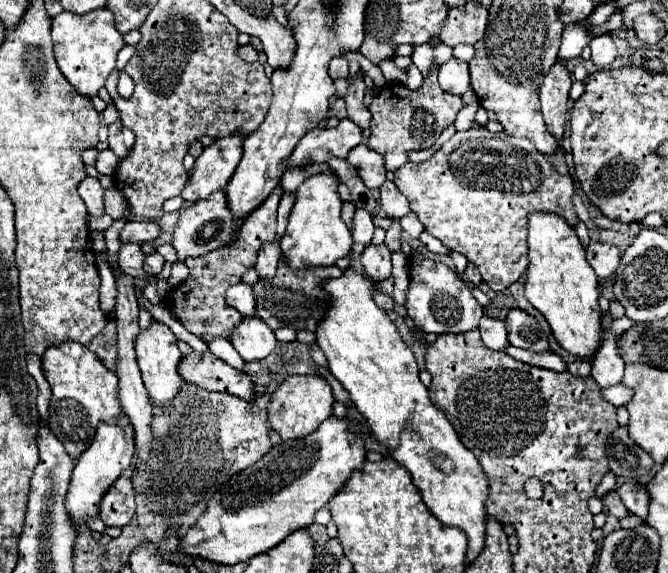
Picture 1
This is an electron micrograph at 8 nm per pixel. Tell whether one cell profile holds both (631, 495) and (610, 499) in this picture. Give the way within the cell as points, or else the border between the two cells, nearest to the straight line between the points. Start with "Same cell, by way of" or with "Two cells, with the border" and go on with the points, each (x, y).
Two cells, with the border (617, 490), (618, 494), (620, 495), (620, 498), (622, 499), (622, 502), (624, 503), (624, 506), (628, 509), (629, 513)

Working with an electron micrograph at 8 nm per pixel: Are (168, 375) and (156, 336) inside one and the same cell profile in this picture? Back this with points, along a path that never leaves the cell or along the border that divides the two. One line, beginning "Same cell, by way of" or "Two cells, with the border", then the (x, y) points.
Same cell, by way of (162, 342)

